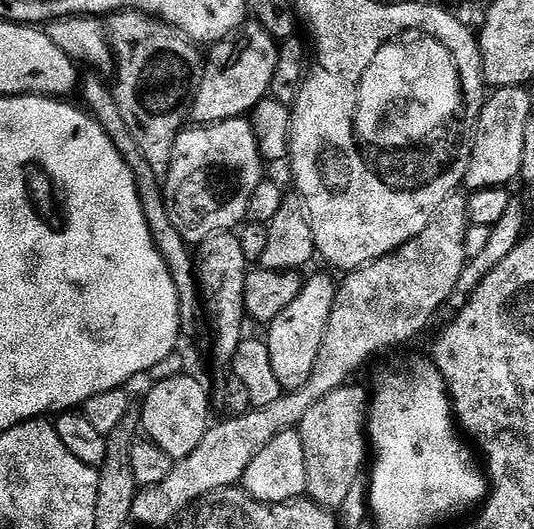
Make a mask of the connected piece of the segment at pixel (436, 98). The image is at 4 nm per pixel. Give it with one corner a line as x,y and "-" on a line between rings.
418,29
401,33
379,48
360,80
359,127
364,137
380,145
404,145
428,133
436,122
443,121
448,111
462,101
459,81
462,75
452,67
452,62
452,56
441,42
421,34

